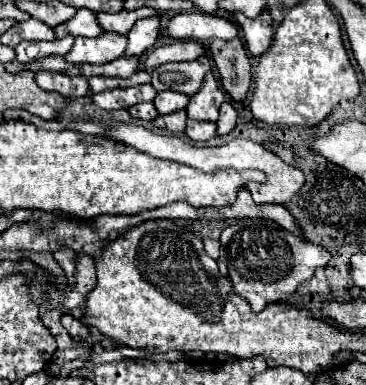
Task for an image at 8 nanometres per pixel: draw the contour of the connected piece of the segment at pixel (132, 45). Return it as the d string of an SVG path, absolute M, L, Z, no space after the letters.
M144 18L134 24L134 28L128 32L128 48L126 56L140 56L144 50L152 48L160 36L160 18Z

